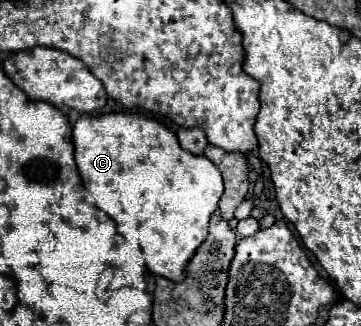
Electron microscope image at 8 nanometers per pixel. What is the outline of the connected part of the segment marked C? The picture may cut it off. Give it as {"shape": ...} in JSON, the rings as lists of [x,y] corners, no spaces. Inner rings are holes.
{"shape":[[[138,113],[82,115],[74,125],[72,141],[84,187],[92,195],[94,205],[114,219],[118,235],[130,245],[140,247],[146,267],[152,273],[158,273],[166,279],[184,279],[184,267],[206,239],[210,215],[216,211],[222,197],[224,185],[220,171],[208,159],[204,159],[204,155],[184,151],[178,145],[176,133],[164,123]]]}

